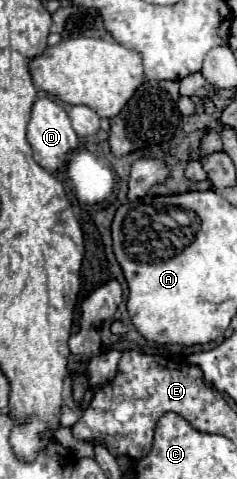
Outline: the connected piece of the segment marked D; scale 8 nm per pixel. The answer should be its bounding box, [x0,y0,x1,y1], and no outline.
[28,96,78,170]

